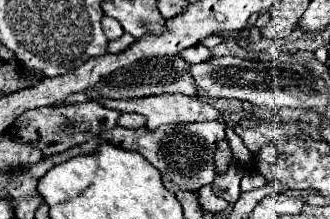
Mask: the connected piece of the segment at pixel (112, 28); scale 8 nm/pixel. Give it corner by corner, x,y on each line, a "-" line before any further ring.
102,17
102,29
104,29
104,35
110,39
110,41
114,41
114,39
118,39
118,37
122,37
124,35
124,31
122,31
122,27
114,21
114,19
110,19
110,17

